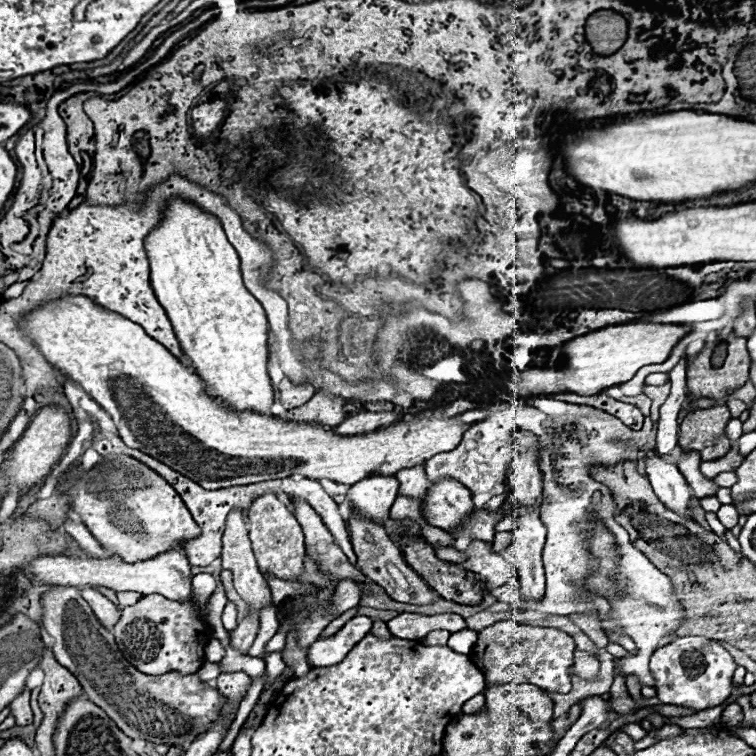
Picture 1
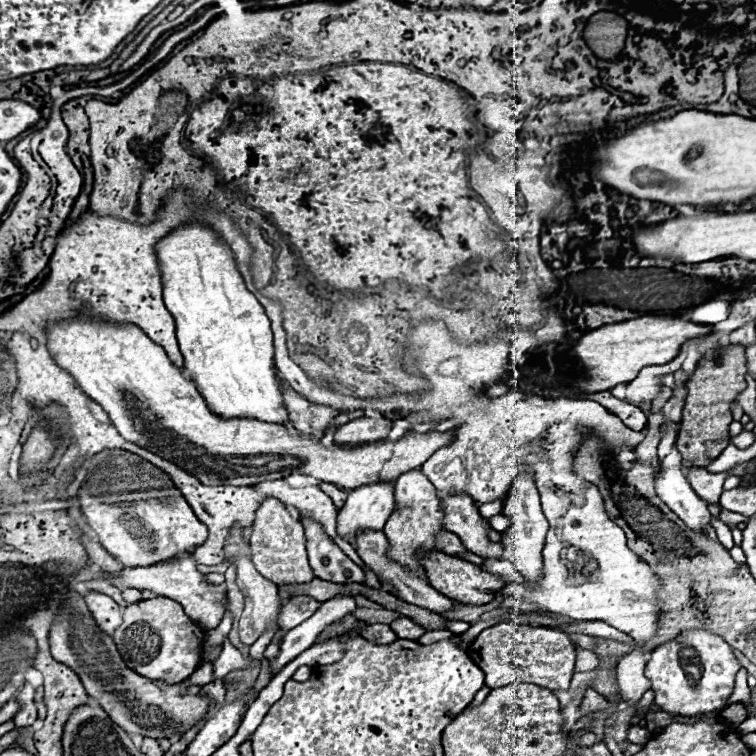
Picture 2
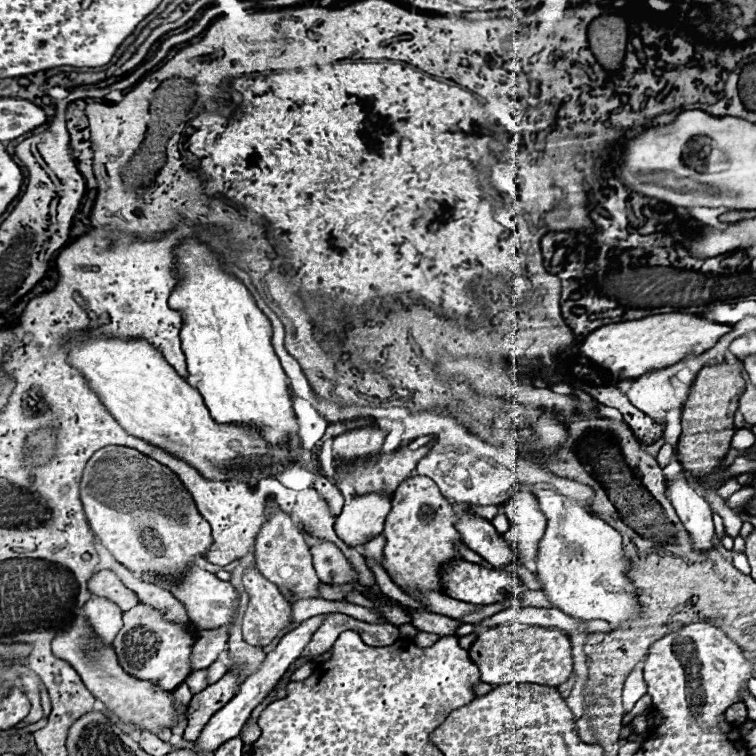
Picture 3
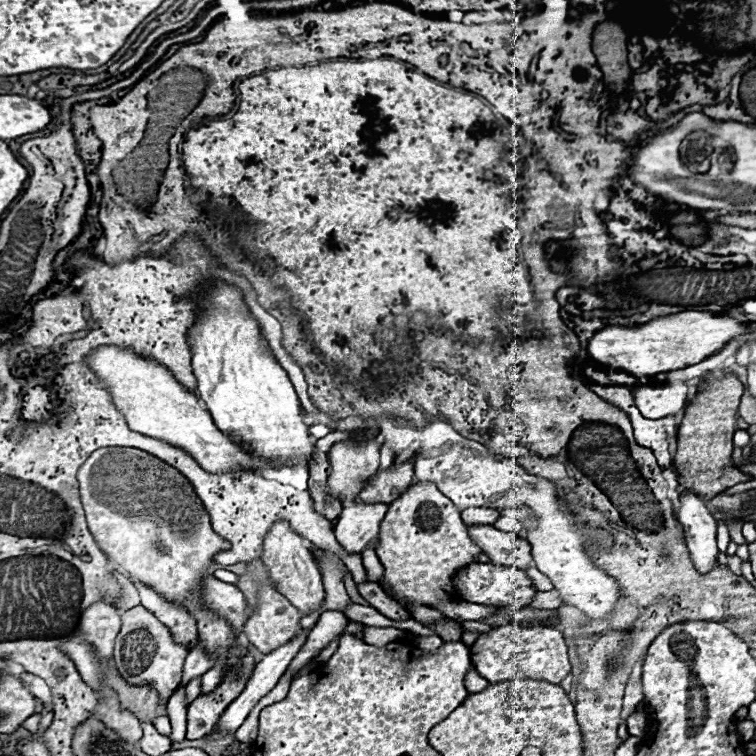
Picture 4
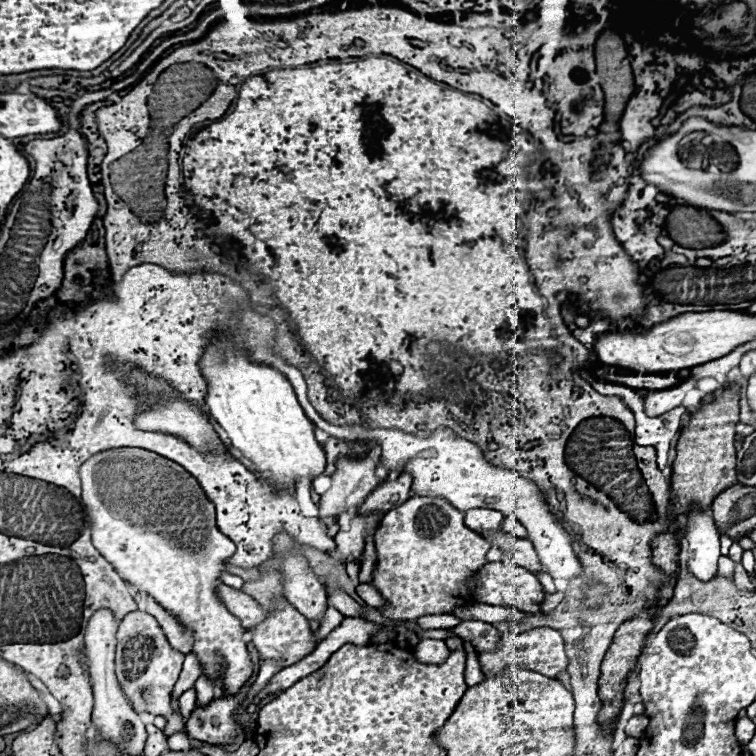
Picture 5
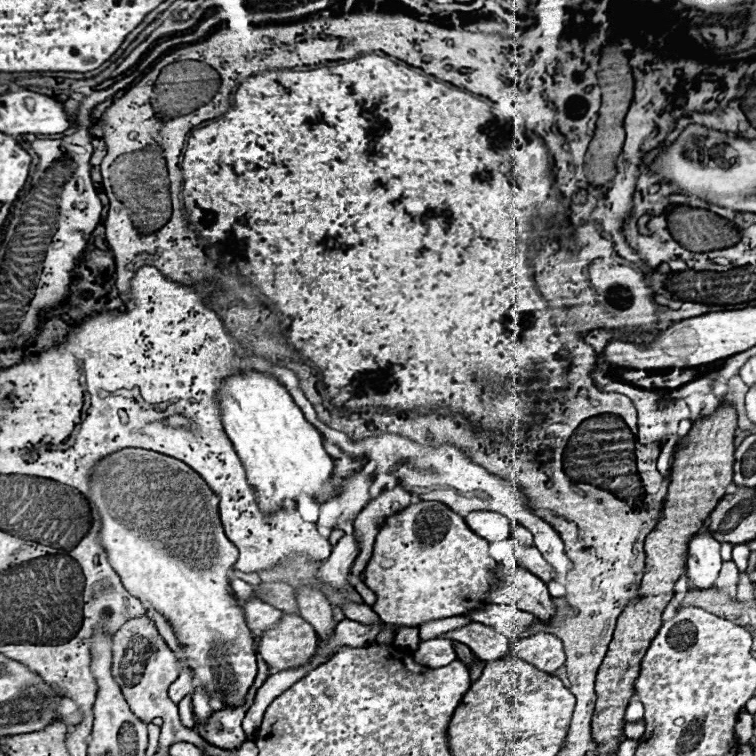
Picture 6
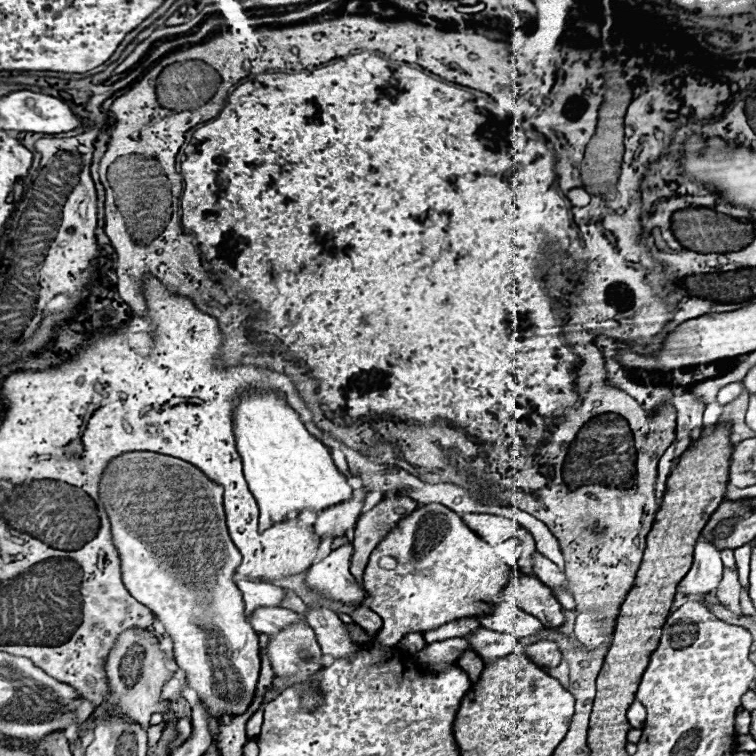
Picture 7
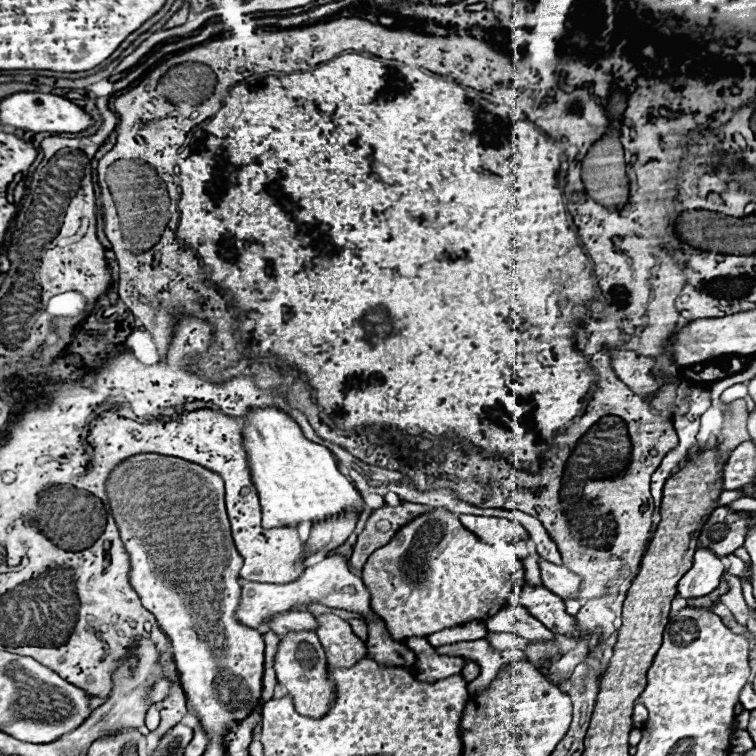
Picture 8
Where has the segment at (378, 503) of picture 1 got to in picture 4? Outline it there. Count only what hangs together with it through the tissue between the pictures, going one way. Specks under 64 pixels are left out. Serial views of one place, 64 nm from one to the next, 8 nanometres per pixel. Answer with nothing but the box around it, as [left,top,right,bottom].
[334,502,386,552]

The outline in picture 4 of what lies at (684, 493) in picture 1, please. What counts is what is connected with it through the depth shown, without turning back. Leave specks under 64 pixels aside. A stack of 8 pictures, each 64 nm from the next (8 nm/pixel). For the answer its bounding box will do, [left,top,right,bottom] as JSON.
[678,492,718,572]

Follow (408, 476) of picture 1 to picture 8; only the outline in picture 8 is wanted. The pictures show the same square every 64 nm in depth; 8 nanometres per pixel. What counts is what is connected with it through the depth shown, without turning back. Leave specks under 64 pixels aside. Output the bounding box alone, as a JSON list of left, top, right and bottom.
[362,508,525,640]

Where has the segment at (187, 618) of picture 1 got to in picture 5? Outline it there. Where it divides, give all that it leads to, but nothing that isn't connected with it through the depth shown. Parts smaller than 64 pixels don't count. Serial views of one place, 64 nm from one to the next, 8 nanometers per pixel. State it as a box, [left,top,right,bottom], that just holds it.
[116,610,184,736]

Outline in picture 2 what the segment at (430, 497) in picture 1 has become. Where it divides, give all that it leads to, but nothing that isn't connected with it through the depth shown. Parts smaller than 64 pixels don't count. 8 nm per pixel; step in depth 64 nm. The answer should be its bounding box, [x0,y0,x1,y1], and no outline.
[440,494,504,558]

